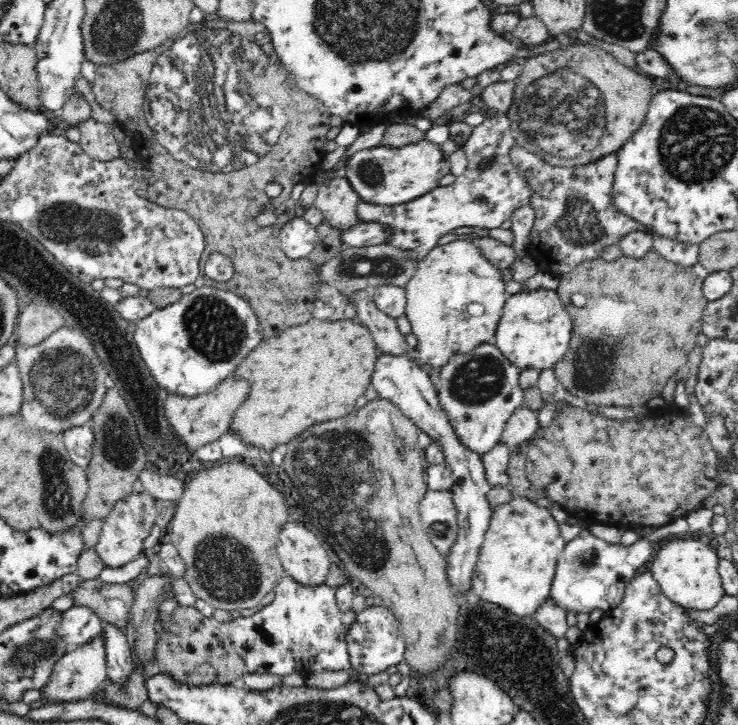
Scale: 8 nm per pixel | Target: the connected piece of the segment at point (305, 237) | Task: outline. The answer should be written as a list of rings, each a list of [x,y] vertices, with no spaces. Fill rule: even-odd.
[[[294,217],[280,231],[282,252],[292,261],[307,260],[318,242],[316,227],[310,226],[302,217]]]

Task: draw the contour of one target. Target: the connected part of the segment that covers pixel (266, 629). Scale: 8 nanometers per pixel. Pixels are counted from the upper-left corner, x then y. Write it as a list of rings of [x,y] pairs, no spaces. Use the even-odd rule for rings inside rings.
[[[286,575],[276,586],[275,599],[271,604],[262,607],[256,614],[232,619],[226,623],[225,629],[234,648],[244,659],[248,672],[254,674],[270,672],[282,677],[292,672],[306,676],[324,669],[346,669],[349,672],[352,666],[345,641],[346,630],[342,627],[342,614],[336,600],[336,588],[324,581],[319,585],[302,585]]]

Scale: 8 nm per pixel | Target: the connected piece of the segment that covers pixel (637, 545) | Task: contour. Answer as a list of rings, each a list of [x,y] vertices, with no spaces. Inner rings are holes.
[[[582,526],[584,531],[579,538],[565,544],[556,566],[556,574],[551,584],[550,596],[560,607],[589,613],[591,610],[612,609],[621,604],[628,583],[634,578],[636,570],[646,564],[656,554],[655,542],[641,536],[630,546],[610,545],[598,539]]]

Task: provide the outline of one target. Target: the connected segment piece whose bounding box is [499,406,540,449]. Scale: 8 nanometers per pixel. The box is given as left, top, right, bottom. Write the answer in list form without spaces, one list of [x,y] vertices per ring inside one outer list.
[[[523,406],[506,421],[499,444],[512,449],[532,438],[538,428],[537,414]]]

